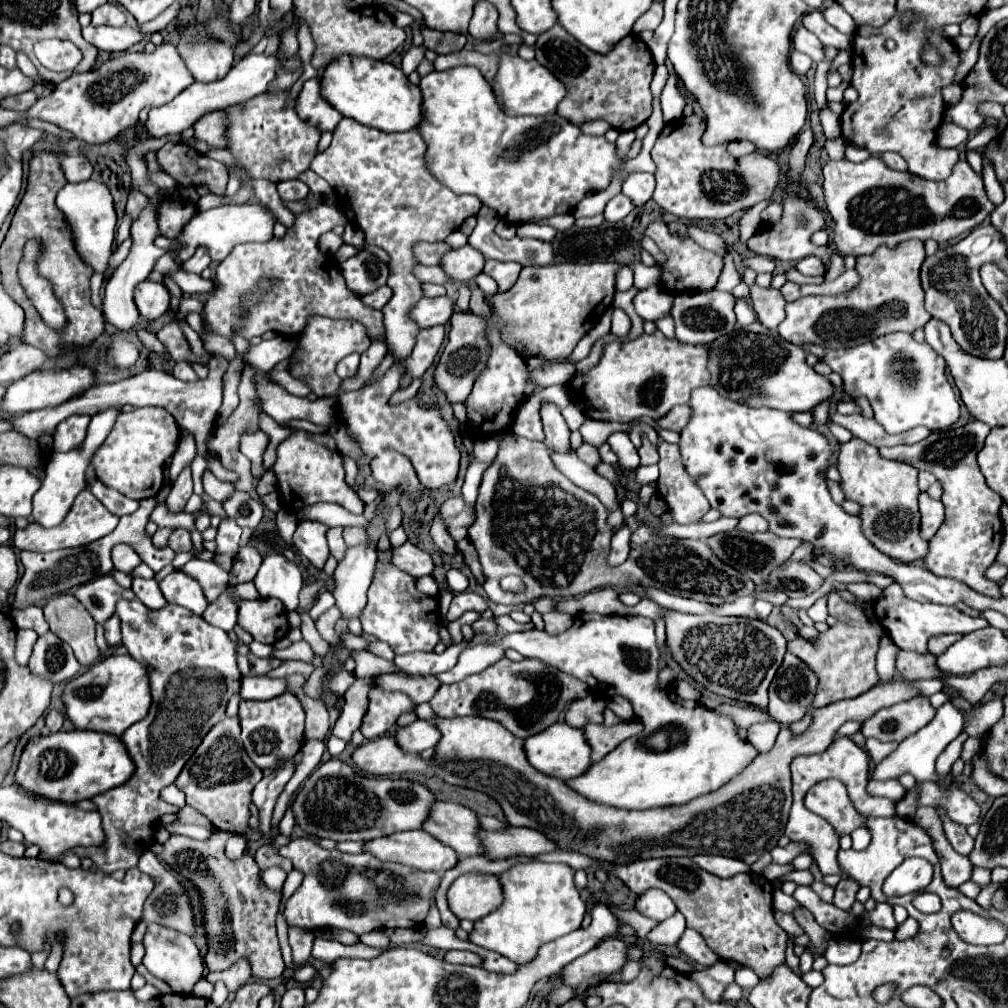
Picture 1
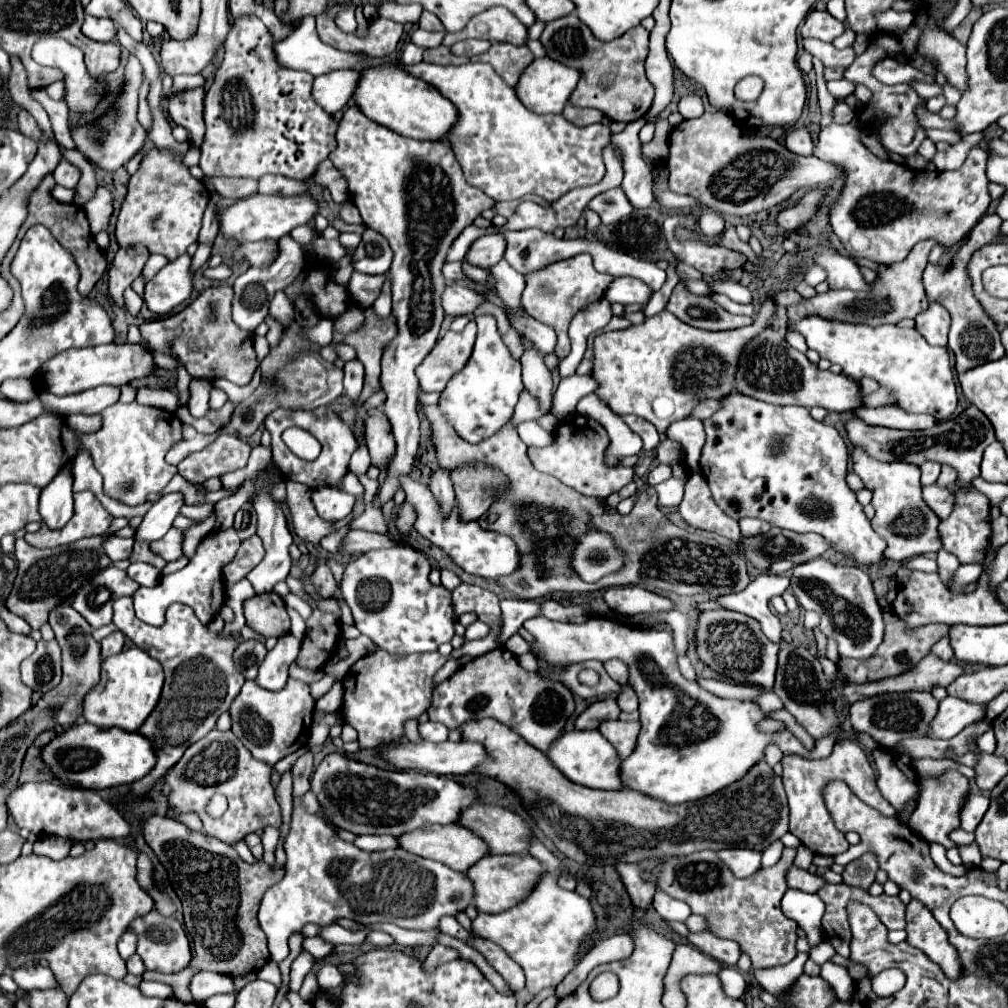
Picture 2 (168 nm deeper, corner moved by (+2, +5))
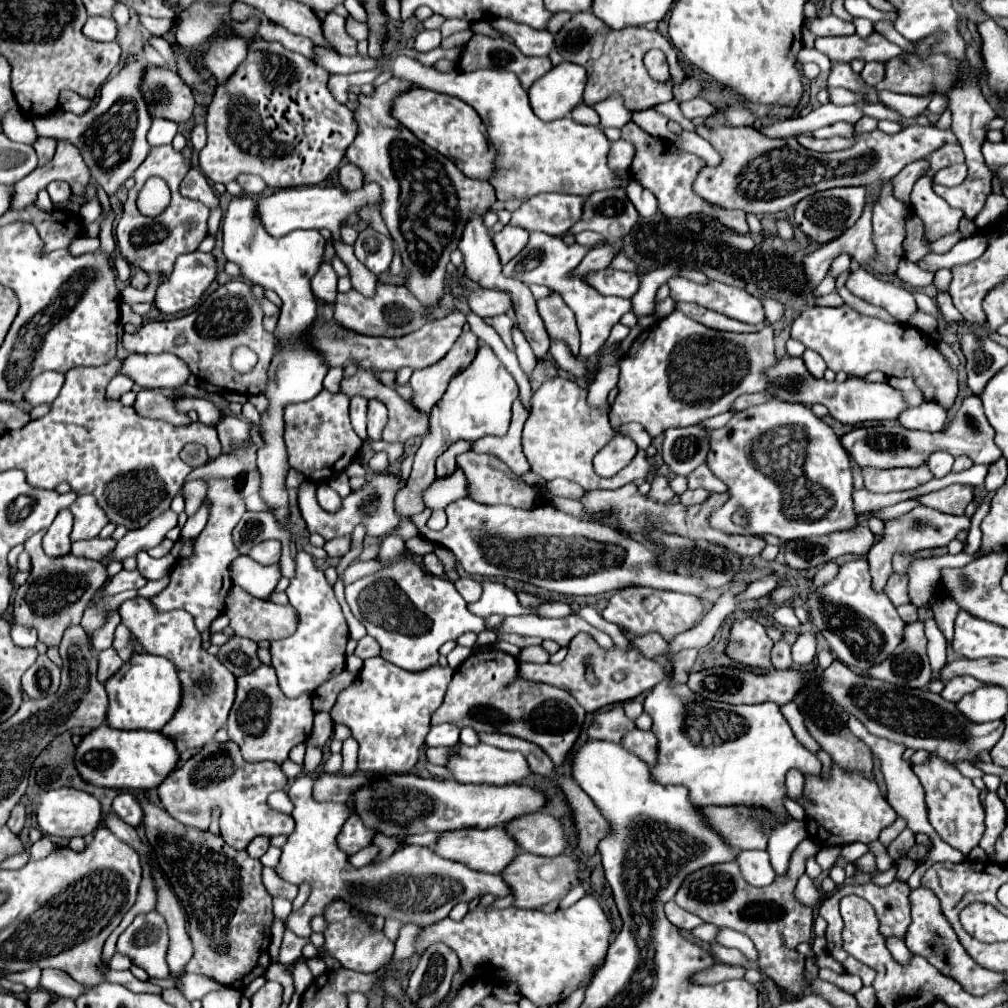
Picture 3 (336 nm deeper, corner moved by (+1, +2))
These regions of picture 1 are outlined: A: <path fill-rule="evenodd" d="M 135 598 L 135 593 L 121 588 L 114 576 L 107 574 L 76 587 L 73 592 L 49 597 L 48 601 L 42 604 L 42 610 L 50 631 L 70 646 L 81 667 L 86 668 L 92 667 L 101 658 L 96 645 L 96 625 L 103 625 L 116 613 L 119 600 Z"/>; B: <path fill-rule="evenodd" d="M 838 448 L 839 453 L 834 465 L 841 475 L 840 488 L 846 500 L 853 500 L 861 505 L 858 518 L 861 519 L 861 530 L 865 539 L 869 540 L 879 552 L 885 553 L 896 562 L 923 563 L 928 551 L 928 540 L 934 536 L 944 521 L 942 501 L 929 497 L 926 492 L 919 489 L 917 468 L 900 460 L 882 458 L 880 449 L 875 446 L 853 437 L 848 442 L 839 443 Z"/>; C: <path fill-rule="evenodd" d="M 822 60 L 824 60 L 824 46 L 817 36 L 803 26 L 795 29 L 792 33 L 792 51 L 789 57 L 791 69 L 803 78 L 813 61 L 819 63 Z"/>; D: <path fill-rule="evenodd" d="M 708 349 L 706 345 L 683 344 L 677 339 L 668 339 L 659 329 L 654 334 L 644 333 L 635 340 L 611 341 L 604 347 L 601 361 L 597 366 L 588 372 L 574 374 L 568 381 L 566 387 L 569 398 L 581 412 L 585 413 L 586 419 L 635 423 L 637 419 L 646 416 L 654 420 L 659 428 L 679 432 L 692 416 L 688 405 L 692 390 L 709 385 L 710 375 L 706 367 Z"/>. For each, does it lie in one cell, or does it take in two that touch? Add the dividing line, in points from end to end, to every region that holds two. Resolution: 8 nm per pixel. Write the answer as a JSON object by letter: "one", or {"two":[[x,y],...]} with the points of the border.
{"A":{"two":[[73,592],[84,608],[96,624]]},"B":{"two":[[922,492],[917,498],[919,535],[927,541]]},"C":{"two":[[792,49],[795,48],[805,53],[812,61]]},"D":{"two":[[687,404],[673,406],[662,416],[654,420]]}}

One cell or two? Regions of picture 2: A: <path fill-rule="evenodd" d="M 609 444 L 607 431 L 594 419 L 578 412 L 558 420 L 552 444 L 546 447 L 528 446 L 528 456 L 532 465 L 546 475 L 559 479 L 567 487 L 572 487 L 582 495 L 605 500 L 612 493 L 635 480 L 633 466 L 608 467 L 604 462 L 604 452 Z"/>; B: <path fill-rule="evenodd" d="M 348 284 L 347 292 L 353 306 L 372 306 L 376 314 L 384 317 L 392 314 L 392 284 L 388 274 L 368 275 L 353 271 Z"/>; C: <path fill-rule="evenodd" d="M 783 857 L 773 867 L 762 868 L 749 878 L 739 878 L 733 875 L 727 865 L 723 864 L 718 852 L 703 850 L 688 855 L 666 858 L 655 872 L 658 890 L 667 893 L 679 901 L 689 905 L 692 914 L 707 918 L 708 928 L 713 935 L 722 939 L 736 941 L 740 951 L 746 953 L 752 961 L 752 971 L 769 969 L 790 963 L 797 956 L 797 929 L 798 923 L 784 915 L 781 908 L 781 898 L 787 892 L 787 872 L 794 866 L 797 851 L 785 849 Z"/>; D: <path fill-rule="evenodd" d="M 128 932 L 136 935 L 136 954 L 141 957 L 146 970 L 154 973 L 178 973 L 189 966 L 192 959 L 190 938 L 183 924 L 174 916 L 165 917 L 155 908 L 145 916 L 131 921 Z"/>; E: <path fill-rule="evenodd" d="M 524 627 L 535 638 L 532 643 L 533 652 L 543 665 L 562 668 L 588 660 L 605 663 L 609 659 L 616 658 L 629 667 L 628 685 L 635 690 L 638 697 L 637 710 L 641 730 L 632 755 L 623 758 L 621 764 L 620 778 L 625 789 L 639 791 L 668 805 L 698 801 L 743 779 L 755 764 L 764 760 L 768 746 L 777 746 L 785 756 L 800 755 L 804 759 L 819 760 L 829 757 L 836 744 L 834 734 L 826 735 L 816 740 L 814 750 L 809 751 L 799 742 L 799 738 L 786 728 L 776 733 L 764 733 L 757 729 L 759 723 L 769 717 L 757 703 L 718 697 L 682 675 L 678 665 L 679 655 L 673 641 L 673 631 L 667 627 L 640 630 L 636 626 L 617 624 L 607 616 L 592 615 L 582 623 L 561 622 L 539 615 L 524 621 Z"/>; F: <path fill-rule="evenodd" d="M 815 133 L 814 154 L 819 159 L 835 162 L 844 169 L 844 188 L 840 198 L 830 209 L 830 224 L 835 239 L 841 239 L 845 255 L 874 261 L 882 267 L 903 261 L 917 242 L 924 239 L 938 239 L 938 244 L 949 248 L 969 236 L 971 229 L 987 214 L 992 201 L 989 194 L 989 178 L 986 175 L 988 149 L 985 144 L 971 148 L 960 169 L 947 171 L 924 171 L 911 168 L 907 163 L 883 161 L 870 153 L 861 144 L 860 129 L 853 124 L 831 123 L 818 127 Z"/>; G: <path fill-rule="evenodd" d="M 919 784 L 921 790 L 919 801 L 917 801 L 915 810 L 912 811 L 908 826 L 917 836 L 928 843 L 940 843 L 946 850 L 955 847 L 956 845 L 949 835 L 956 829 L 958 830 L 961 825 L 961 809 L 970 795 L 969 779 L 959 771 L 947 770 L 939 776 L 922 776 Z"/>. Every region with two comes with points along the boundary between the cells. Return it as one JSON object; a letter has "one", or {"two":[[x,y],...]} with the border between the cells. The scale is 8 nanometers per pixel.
{"A":"one","B":{"two":[[386,274],[380,292],[372,305]]},"C":"one","D":"one","E":"one","F":"one","G":"one"}

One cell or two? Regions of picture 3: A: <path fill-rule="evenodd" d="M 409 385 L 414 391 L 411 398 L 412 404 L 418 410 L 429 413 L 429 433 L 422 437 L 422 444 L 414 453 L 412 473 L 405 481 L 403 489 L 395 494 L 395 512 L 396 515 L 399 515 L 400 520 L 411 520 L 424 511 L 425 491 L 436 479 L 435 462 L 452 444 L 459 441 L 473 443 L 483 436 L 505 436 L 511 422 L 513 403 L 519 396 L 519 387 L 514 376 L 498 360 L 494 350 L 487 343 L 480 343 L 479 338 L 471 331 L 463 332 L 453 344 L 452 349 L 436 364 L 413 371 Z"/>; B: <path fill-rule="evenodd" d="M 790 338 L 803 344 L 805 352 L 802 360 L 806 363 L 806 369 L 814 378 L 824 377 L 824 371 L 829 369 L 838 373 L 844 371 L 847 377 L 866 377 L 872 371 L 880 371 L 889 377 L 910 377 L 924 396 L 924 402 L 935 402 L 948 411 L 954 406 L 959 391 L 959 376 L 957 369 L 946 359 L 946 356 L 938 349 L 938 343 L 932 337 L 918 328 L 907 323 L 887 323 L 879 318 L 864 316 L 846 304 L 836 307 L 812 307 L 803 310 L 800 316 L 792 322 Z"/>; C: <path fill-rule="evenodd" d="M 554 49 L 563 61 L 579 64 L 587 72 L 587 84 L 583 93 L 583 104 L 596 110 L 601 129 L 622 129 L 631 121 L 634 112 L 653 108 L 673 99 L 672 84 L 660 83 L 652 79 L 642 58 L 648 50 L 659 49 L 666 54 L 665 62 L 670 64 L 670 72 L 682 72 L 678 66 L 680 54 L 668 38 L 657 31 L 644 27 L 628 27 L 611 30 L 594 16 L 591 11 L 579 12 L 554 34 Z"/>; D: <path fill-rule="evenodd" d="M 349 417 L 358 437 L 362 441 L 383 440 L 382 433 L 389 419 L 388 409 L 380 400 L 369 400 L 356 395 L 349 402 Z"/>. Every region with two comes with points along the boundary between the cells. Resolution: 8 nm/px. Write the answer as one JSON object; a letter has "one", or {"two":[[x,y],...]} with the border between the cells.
{"A":{"two":[[481,343],[471,362],[449,380],[443,394],[431,407],[429,413]]},"B":{"two":[[805,349],[809,348],[815,351],[827,368]]},"C":{"two":[[592,106],[612,94],[617,94],[632,113]]},"D":{"two":[[369,400],[366,407],[366,437],[368,439]]}}

